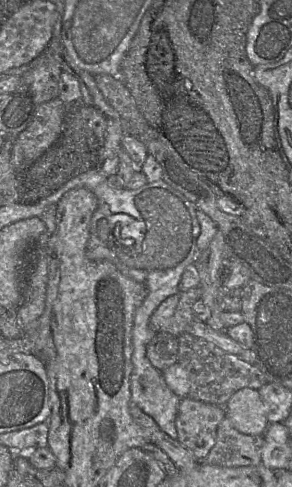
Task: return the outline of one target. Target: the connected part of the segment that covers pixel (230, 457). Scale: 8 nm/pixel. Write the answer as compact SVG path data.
M225 417L218 426L217 439L205 462L222 467L257 466L262 463L264 436L237 431Z

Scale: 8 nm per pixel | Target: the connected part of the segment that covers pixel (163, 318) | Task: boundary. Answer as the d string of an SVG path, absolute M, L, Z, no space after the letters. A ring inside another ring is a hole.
M196 287L187 291L179 291L161 303L154 311L150 319L150 327L157 333L166 332L175 337L186 333L187 327L196 319L194 316L193 305L201 299L201 288Z

